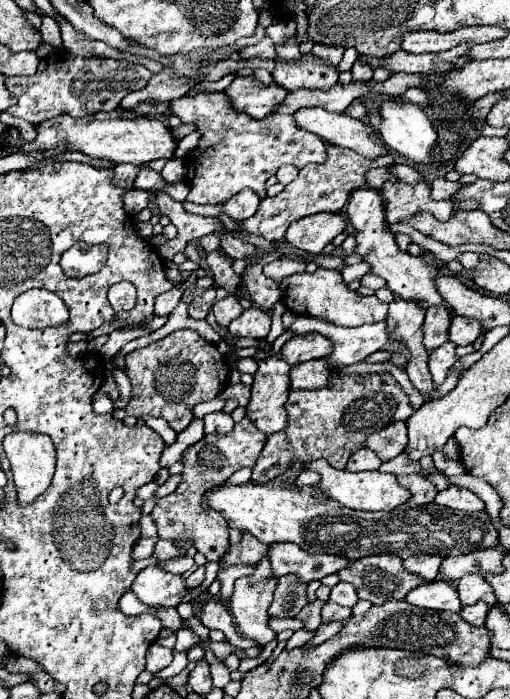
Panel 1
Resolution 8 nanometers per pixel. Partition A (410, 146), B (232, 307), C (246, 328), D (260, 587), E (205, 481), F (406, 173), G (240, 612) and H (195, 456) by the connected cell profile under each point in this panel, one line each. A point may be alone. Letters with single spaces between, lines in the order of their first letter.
A
B
C
D G
E H
F

